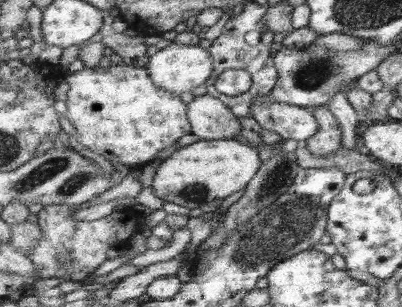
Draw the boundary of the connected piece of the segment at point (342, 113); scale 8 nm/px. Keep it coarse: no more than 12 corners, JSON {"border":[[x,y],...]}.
{"border":[[346,95],[325,106],[341,123],[342,149],[353,150],[361,116]]}

